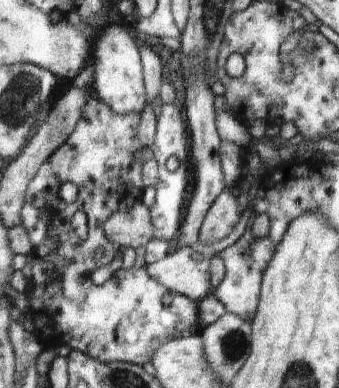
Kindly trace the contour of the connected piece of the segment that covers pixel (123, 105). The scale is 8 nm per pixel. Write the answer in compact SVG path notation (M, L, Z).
M110 24L94 44L94 71L90 89L117 114L140 113L146 103L138 39L123 26Z

